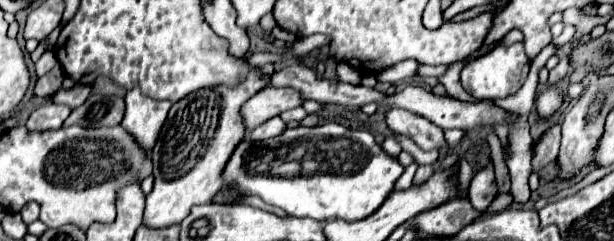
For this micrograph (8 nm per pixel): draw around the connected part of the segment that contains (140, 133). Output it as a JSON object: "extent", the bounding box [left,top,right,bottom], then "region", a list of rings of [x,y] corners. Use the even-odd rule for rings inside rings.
{"extent":[121,88,169,158],"region":[[[139,88],[125,94],[125,116],[121,128],[139,142],[139,148],[147,158],[151,156],[151,148],[155,146],[169,108],[169,100],[149,100],[139,92]]]}

